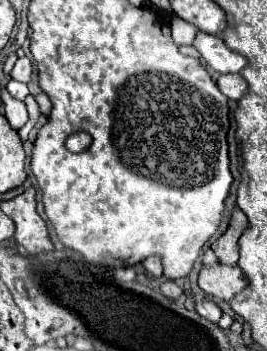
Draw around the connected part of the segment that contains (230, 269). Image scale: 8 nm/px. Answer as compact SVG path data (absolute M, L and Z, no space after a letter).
M214 264L214 266L202 266L200 270L200 278L198 278L198 286L214 298L222 298L222 300L230 300L234 298L238 292L242 292L246 288L248 280L244 276L244 272L238 266L228 266L228 264Z

